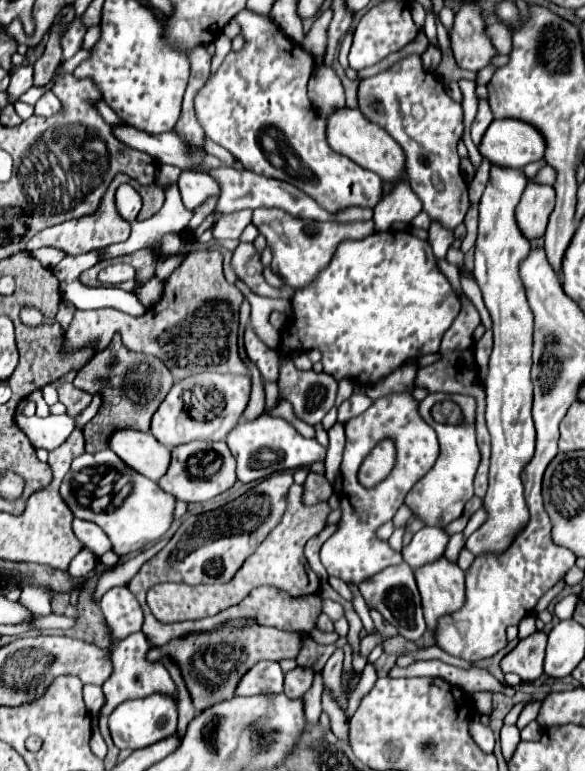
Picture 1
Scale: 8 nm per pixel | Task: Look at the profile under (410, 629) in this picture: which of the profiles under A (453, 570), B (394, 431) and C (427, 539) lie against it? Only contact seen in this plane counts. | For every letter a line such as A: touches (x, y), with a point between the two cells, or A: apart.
A: touches (421, 599)
B: touches (380, 571)
C: touches (408, 564)

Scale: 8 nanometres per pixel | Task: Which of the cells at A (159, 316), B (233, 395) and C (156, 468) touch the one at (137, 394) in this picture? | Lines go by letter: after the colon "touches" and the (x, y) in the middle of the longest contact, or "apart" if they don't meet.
A: touches (138, 352)
B: touches (159, 404)
C: touches (124, 428)

